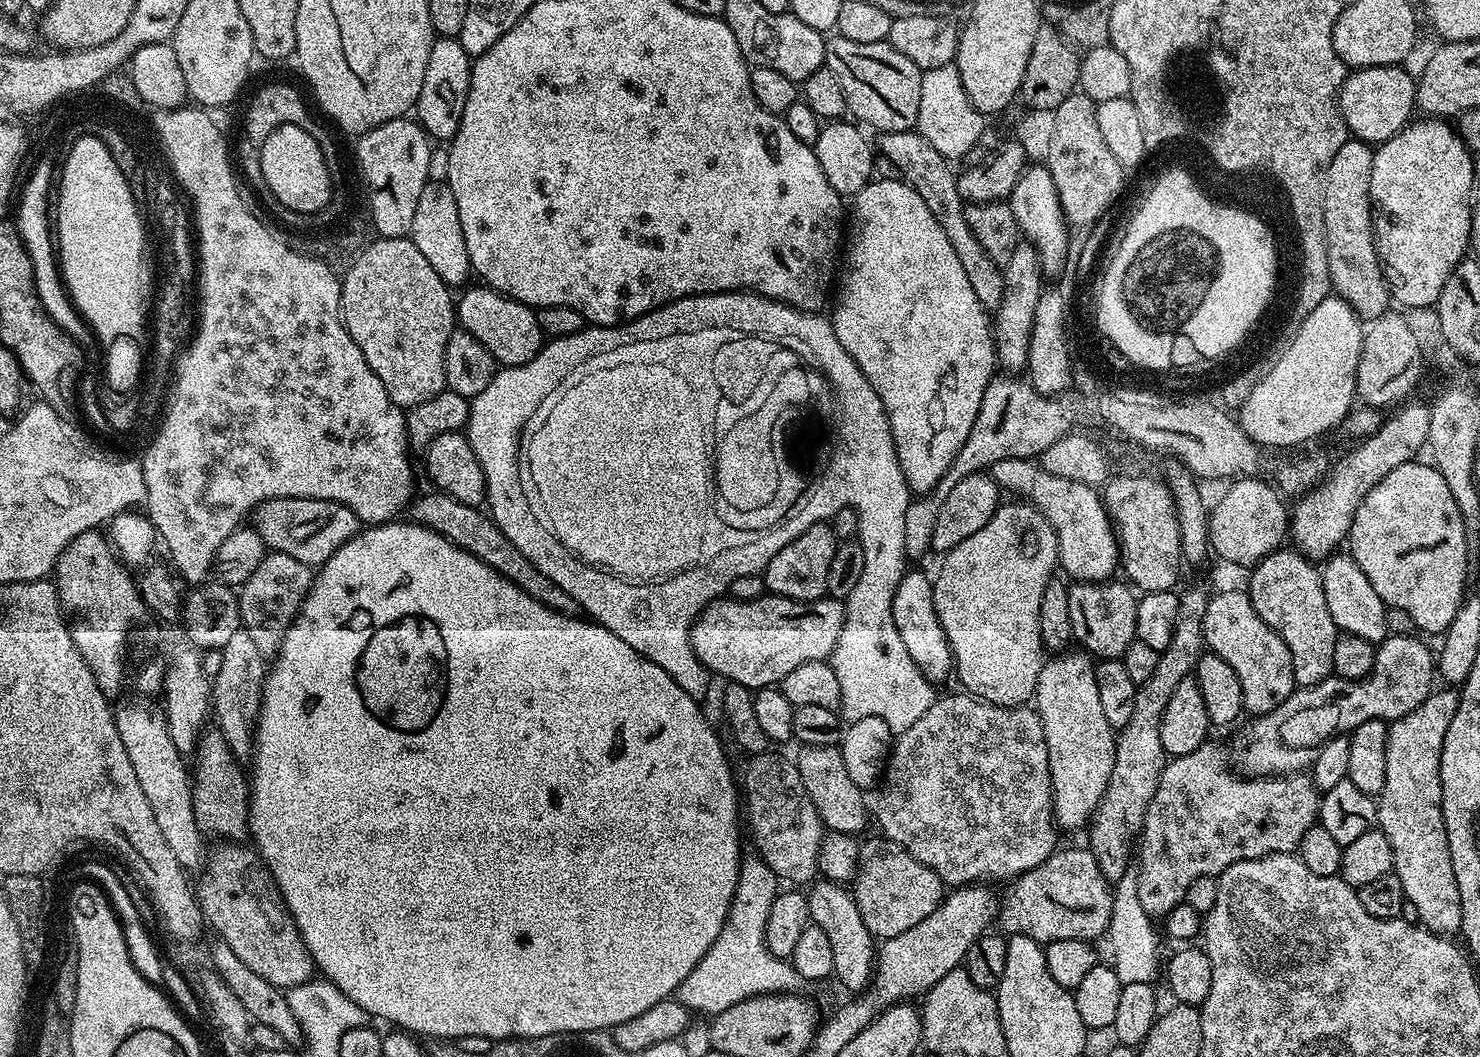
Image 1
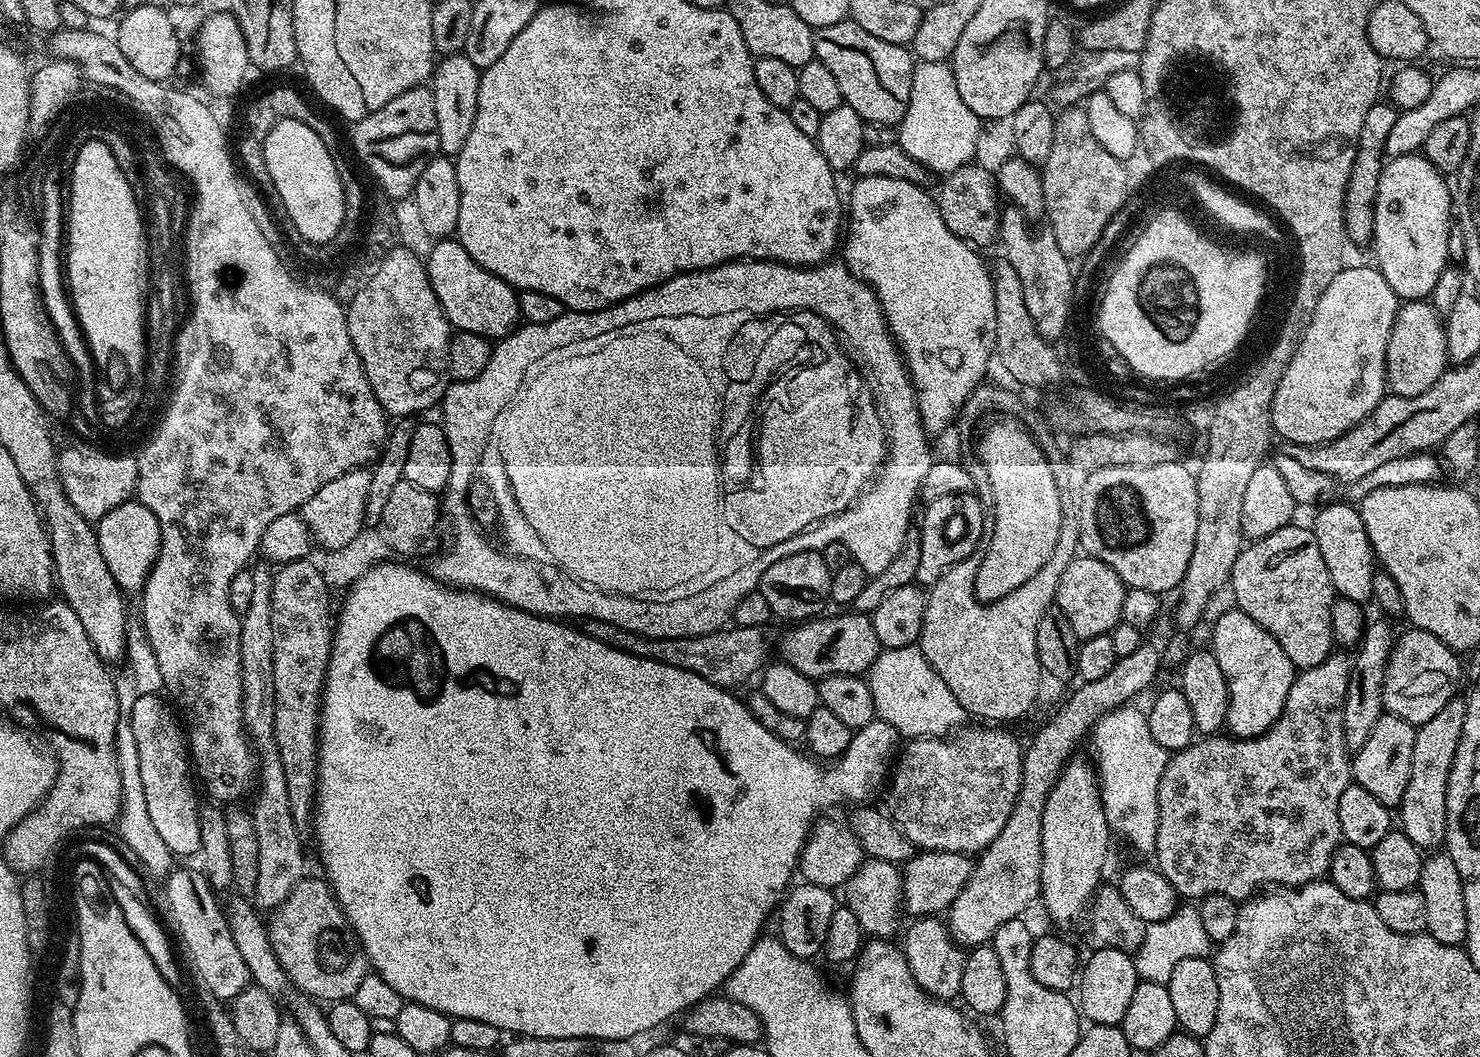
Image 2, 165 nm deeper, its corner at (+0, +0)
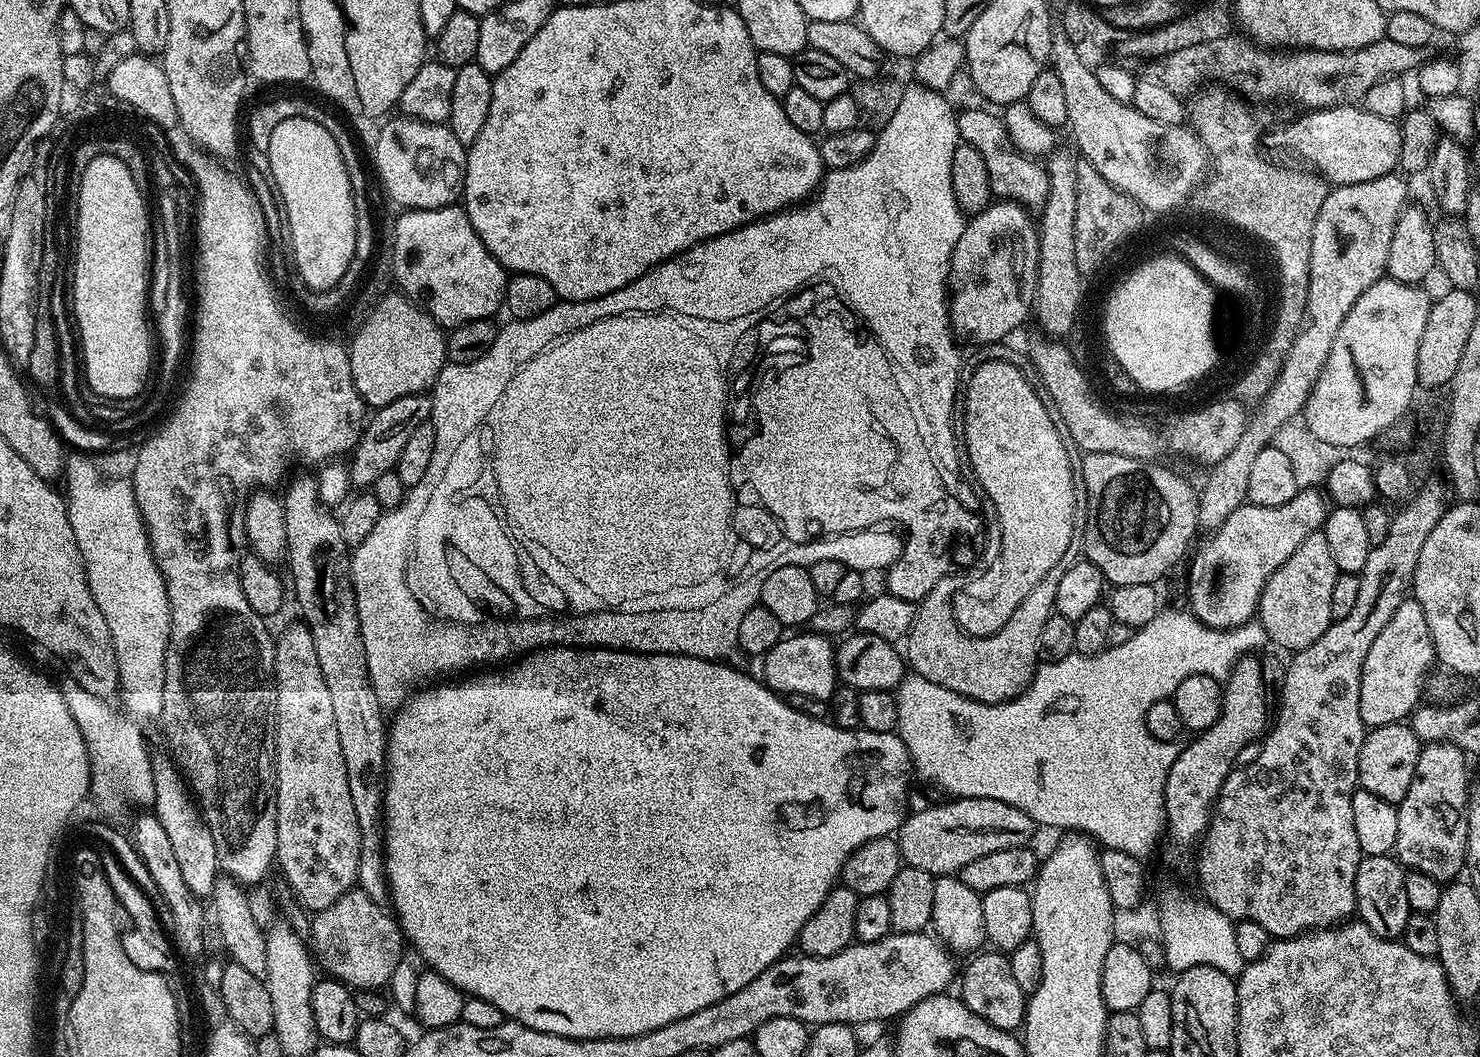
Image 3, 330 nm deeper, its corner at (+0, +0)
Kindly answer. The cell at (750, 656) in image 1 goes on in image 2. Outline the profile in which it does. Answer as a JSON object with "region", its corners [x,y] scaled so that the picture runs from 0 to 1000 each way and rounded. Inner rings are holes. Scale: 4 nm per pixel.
{"region":[[[570,577],[568,583],[555,582],[539,589],[532,599],[528,601],[526,605],[526,617],[528,617],[529,627],[536,630],[542,638],[545,638],[550,644],[555,644],[558,640],[580,640],[586,637],[594,625],[596,616],[593,607],[593,600],[591,600],[589,582],[579,579],[578,577]]]}

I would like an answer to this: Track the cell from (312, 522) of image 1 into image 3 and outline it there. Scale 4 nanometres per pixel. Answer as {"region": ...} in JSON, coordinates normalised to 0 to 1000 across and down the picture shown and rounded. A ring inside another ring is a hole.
{"region":[[[286,373],[269,377],[269,380],[264,380],[253,387],[243,410],[243,418],[236,429],[238,439],[234,440],[234,445],[237,461],[241,464],[251,463],[255,452],[258,452],[258,448],[266,446],[269,437],[269,430],[272,430],[280,403],[290,400],[291,393],[292,379]]]}

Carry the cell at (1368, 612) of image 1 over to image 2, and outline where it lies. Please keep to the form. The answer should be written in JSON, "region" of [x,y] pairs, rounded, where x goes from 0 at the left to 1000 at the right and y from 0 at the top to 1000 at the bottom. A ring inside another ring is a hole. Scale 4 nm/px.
{"region":[[[910,475],[905,476],[895,476],[895,481],[885,493],[885,499],[888,509],[891,509],[891,520],[893,520],[893,528],[896,531],[896,539],[899,539],[899,551],[903,564],[924,570],[927,568],[927,548],[931,540],[926,509],[923,505],[923,498],[920,498],[918,480]]]}

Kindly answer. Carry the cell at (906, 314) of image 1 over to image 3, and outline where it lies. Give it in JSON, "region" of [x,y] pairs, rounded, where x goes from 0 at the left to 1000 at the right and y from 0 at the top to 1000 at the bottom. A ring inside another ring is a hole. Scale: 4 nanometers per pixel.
{"region":[[[671,191],[666,201],[652,211],[650,225],[647,225],[647,233],[643,237],[643,250],[641,255],[641,302],[647,319],[652,318],[659,325],[673,325],[680,321],[692,302],[695,302],[702,252],[703,225],[701,213],[694,203],[697,204],[689,193]]]}

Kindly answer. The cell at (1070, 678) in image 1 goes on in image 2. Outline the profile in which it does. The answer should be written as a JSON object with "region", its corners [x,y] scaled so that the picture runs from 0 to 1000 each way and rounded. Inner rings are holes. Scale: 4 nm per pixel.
{"region":[[[722,718],[716,729],[709,755],[707,755],[707,766],[704,766],[704,831],[703,832],[703,851],[708,867],[716,878],[722,878],[733,869],[741,840],[744,839],[743,828],[746,825],[746,813],[749,810],[750,784],[747,778],[747,766],[743,754],[743,736],[734,718]]]}

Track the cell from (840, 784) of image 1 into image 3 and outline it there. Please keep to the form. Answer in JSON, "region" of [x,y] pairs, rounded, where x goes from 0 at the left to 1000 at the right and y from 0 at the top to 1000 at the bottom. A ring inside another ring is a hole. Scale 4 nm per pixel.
{"region":[[[653,753],[641,760],[643,761],[632,761],[611,771],[610,780],[604,788],[609,815],[614,821],[626,823],[630,831],[648,827],[658,813],[672,805],[694,799],[697,786],[701,783],[693,768],[672,755]]]}

